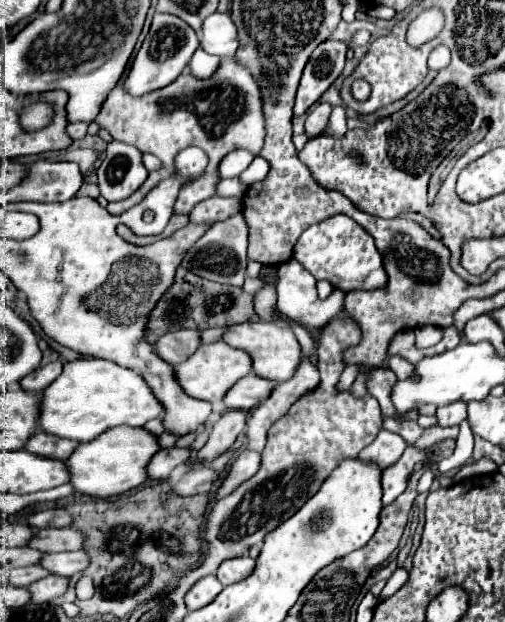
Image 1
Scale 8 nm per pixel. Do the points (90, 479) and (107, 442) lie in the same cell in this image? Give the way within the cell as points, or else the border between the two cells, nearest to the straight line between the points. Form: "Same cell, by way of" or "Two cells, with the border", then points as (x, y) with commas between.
Same cell, by way of (103, 461)

